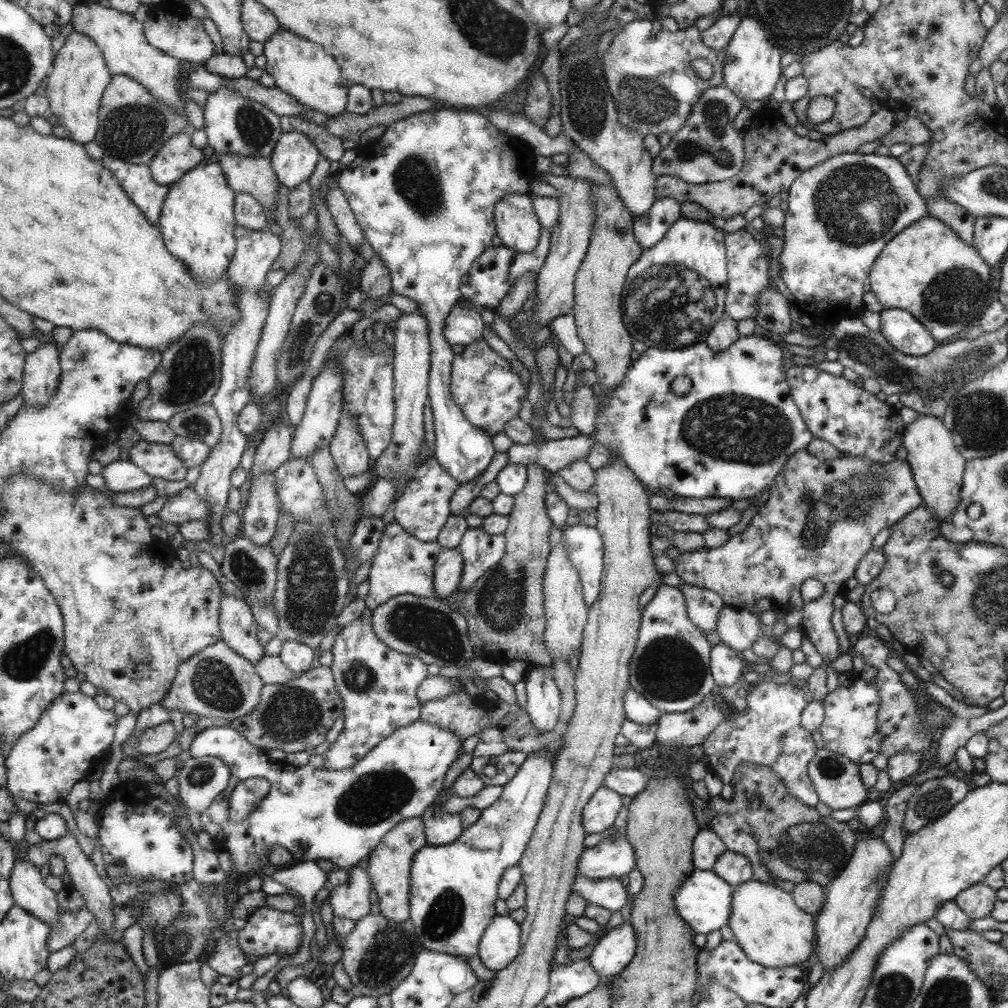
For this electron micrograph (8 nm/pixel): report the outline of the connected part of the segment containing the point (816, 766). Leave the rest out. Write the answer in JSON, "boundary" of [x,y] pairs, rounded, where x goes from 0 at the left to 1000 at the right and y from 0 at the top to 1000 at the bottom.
{"boundary":[[[820,742],[811,743],[811,748],[803,755],[802,767],[807,782],[813,789],[814,798],[822,800],[824,804],[848,802],[859,795],[858,778],[853,773],[853,766],[850,766],[848,756],[839,750],[834,750],[833,747],[822,746]]]}

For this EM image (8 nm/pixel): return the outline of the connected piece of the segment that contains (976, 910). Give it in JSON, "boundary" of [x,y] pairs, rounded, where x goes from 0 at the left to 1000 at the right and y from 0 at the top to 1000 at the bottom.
{"boundary":[[[971,875],[964,880],[957,881],[944,894],[958,906],[962,913],[977,911],[983,908],[984,901],[988,897],[987,884],[988,882]]]}

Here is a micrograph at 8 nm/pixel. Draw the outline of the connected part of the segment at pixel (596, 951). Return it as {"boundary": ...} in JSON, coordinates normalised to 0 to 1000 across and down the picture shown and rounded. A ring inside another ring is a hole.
{"boundary":[[[621,913],[602,924],[588,937],[583,954],[596,972],[604,972],[618,963],[631,943],[631,923]]]}

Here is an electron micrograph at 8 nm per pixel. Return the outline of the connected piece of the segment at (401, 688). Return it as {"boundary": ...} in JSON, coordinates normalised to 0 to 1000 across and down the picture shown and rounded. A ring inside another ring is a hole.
{"boundary":[[[356,612],[343,619],[332,630],[327,645],[330,651],[327,663],[341,698],[341,717],[332,737],[320,747],[319,762],[340,764],[360,753],[395,722],[417,712],[412,684],[424,671],[424,660],[413,651],[392,647],[376,637],[368,625],[367,613],[358,616]]]}

